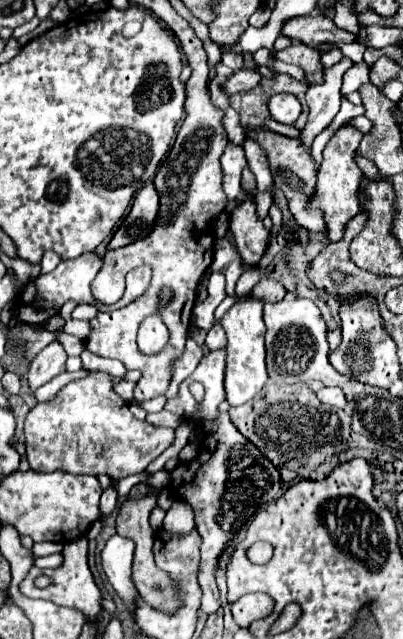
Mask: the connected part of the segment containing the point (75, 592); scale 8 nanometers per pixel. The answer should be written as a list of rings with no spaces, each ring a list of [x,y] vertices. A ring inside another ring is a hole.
[[[81,536],[79,540],[73,540],[73,542],[67,542],[65,548],[63,548],[63,556],[65,556],[65,562],[61,568],[55,568],[55,570],[41,570],[37,566],[33,566],[27,574],[27,578],[21,582],[21,592],[25,596],[31,596],[31,598],[45,598],[45,600],[51,600],[59,606],[71,606],[71,608],[83,608],[85,616],[95,616],[99,610],[101,610],[101,590],[97,588],[93,574],[89,570],[89,564],[87,564],[87,536]],[[37,576],[49,576],[53,578],[53,584],[49,588],[37,588],[33,584],[33,580]]]

